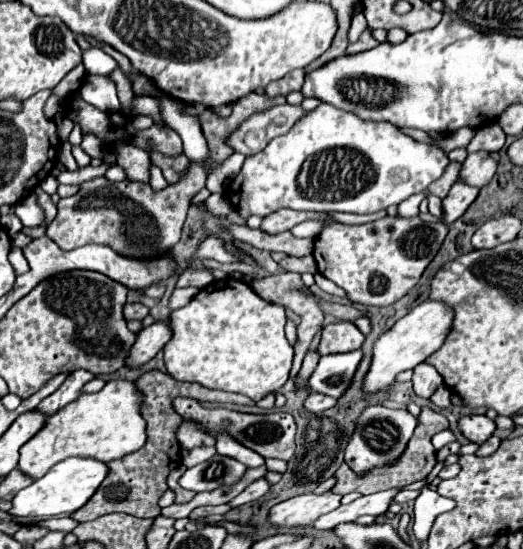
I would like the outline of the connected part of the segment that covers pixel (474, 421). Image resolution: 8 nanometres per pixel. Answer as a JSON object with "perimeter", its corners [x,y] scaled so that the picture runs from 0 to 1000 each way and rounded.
{"perimeter":[[[883,758],[876,776],[883,791],[910,809],[925,809],[948,783],[948,772],[933,758]]]}

